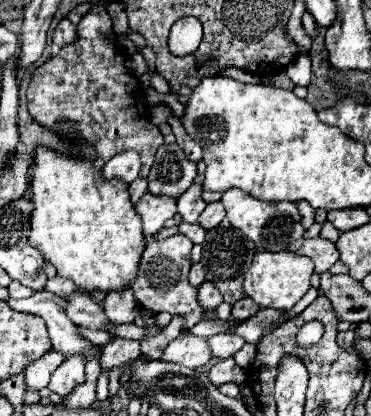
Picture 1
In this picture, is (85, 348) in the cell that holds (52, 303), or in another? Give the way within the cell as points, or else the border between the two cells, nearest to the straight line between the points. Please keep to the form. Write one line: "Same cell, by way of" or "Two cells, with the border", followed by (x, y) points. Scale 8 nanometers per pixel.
Same cell, by way of (68, 328)

